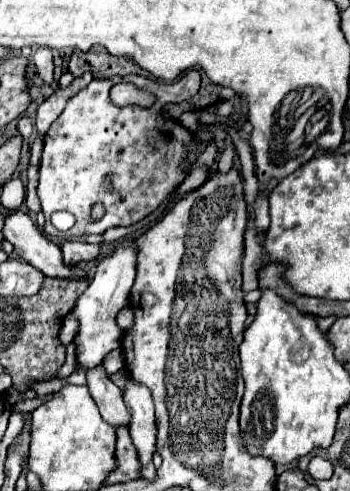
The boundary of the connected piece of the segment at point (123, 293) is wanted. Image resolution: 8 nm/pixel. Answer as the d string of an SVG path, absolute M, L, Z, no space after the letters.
M125 238L115 246L115 250L107 258L103 258L97 264L95 276L91 278L87 290L83 292L77 306L73 308L73 314L79 320L79 332L73 342L77 344L77 350L79 350L77 364L81 370L91 370L99 366L111 350L121 348L123 330L117 326L115 316L121 308L129 306L129 294L135 280L135 268L137 268L137 244L135 244L135 238Z

